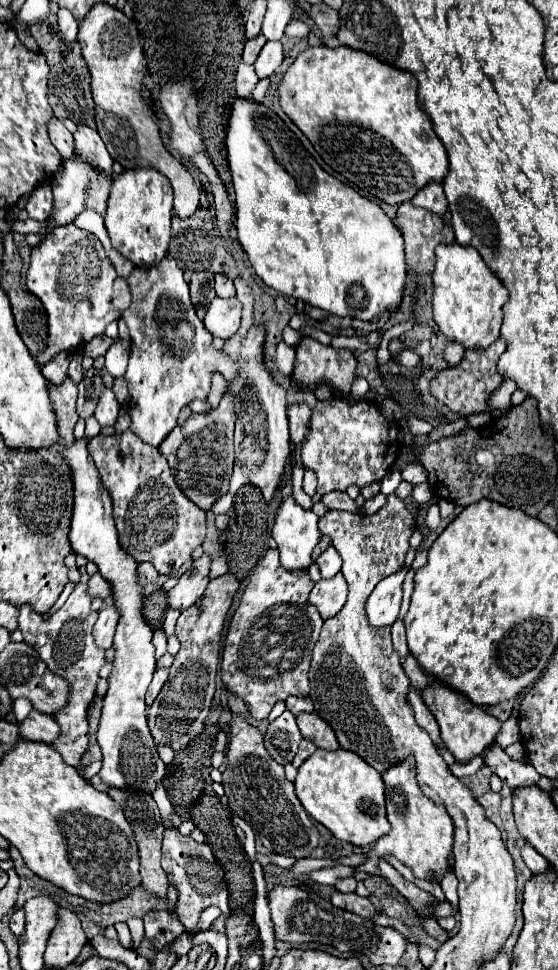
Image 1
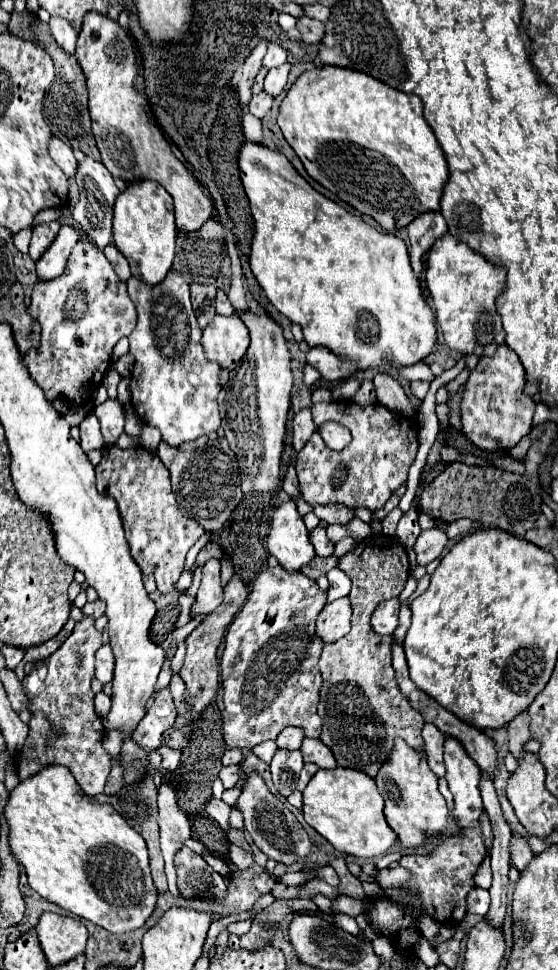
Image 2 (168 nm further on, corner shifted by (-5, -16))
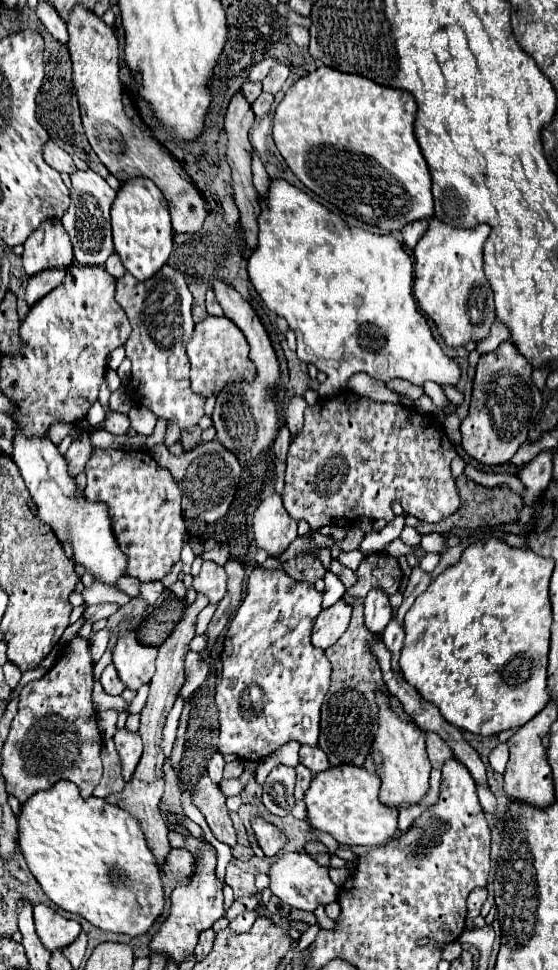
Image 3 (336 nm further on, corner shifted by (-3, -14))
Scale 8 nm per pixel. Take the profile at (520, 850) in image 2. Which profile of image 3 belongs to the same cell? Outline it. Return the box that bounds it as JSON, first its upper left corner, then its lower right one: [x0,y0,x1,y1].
[477,784,497,814]

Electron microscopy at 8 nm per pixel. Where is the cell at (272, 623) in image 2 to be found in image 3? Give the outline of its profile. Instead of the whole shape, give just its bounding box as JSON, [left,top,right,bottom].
[215,568,331,762]

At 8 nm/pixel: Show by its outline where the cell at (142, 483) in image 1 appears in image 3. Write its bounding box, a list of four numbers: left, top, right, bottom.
[85,448,185,582]

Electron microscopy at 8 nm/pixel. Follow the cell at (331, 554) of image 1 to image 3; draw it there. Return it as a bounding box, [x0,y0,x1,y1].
[323,572,345,608]

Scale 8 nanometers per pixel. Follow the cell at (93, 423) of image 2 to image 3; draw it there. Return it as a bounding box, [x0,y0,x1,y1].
[67,432,93,478]

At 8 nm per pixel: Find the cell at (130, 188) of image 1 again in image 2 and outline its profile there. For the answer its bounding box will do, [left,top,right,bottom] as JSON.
[113,180,175,284]

